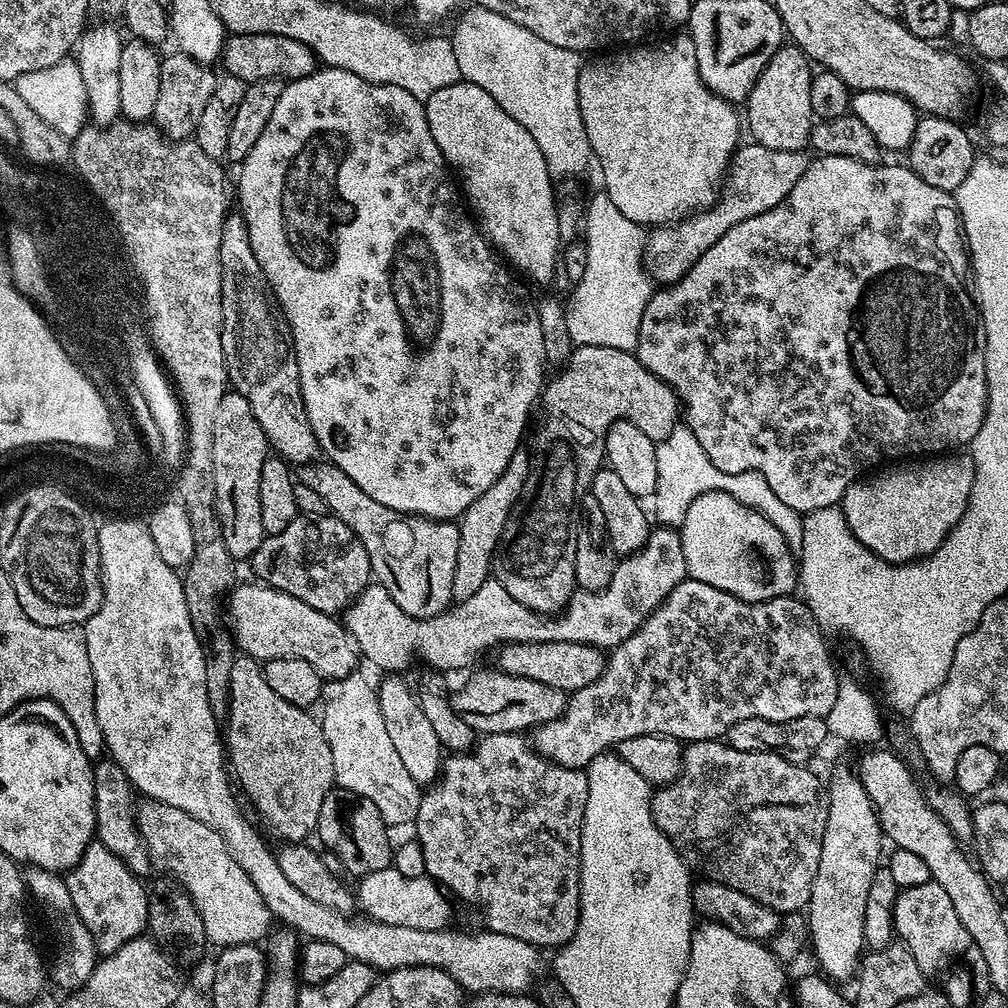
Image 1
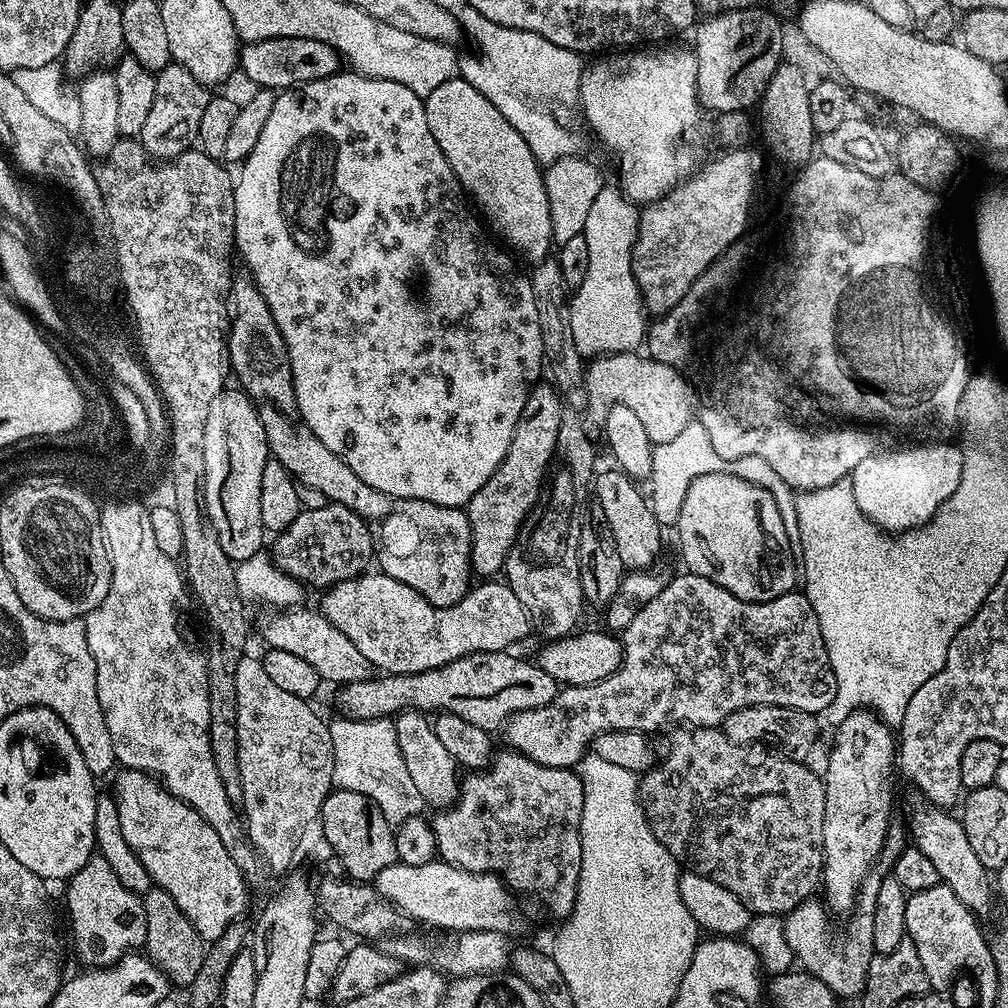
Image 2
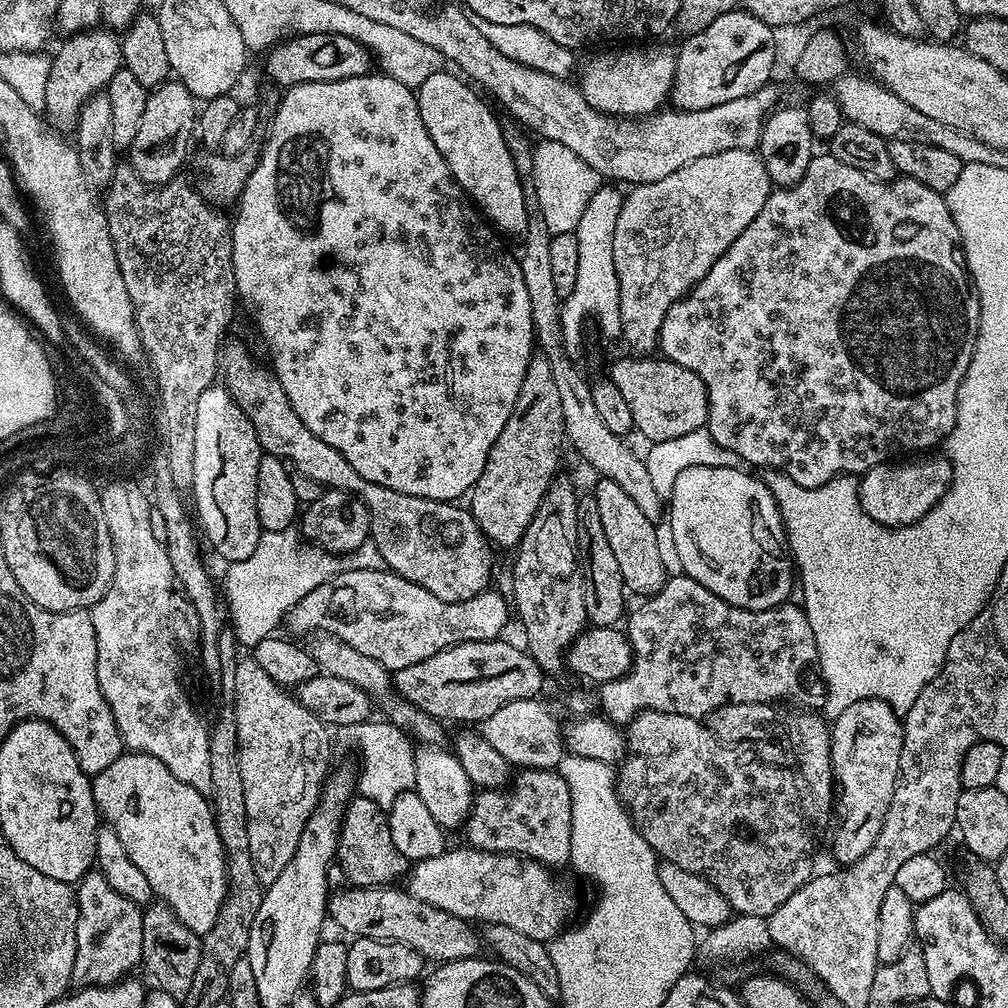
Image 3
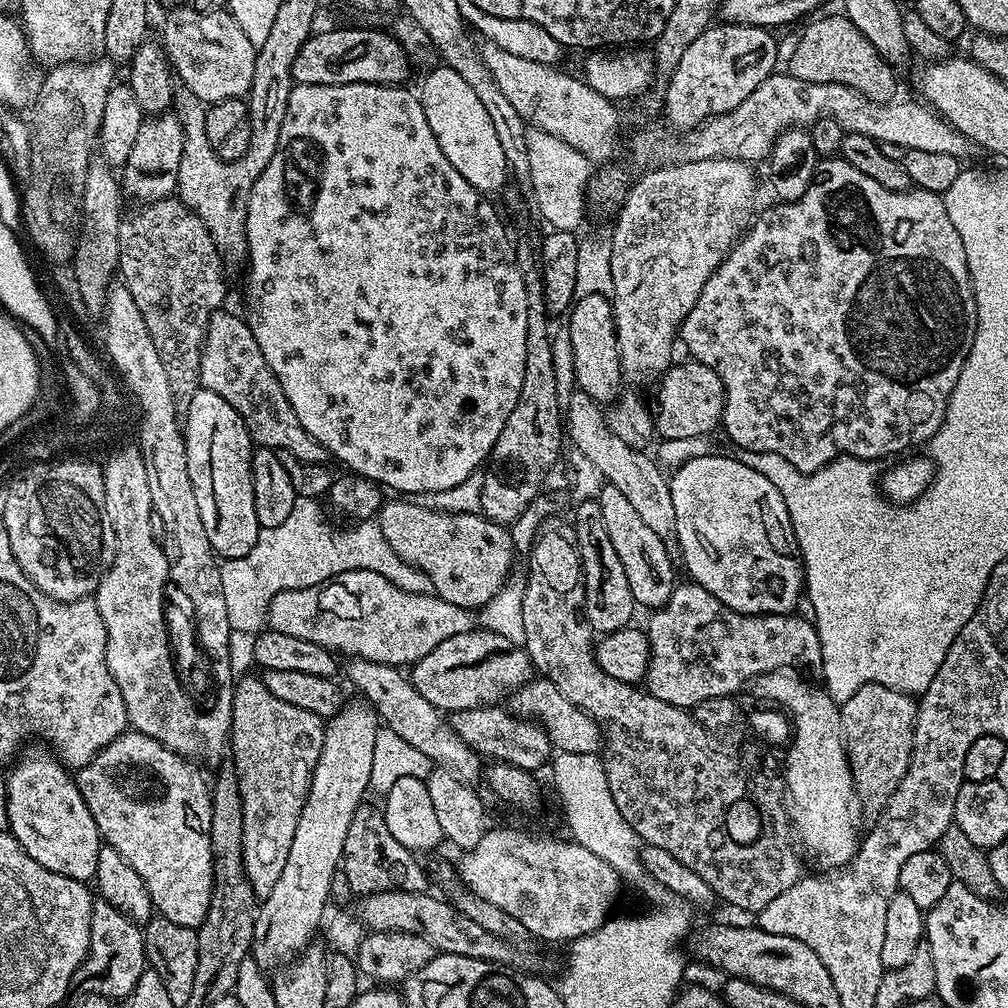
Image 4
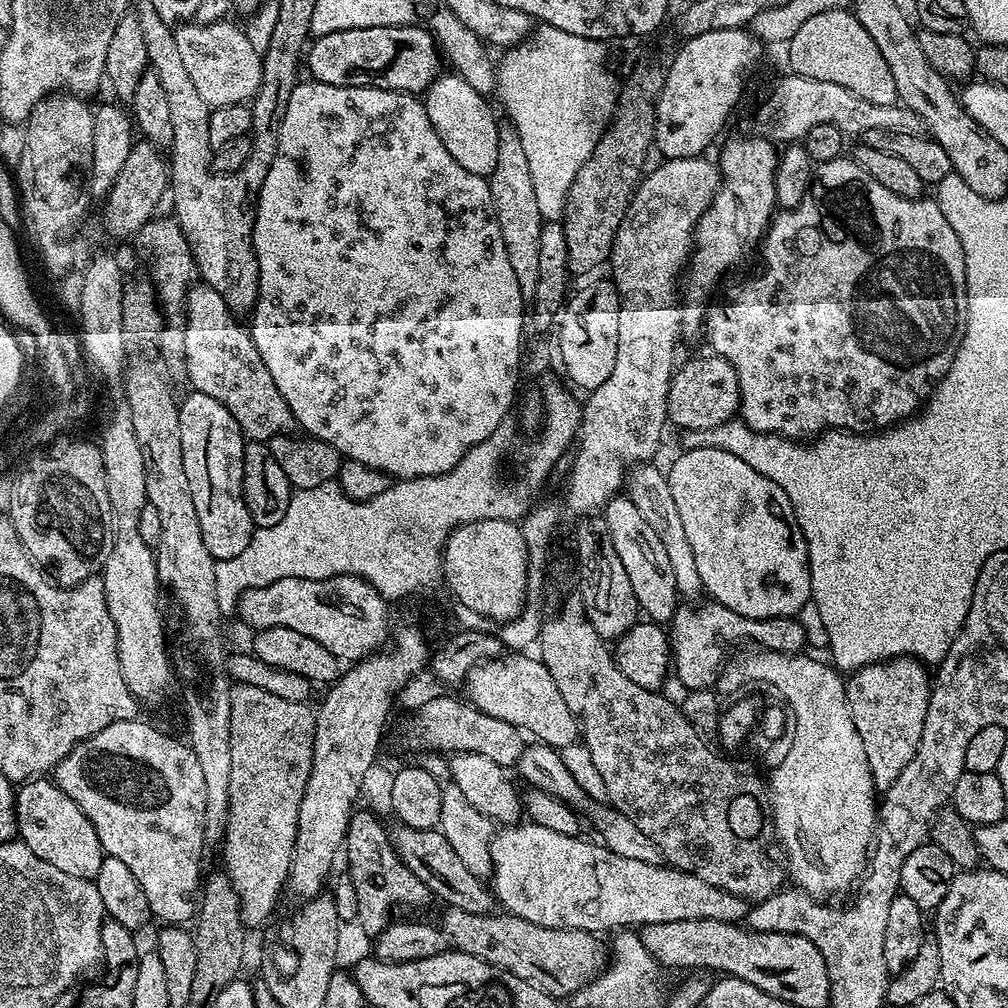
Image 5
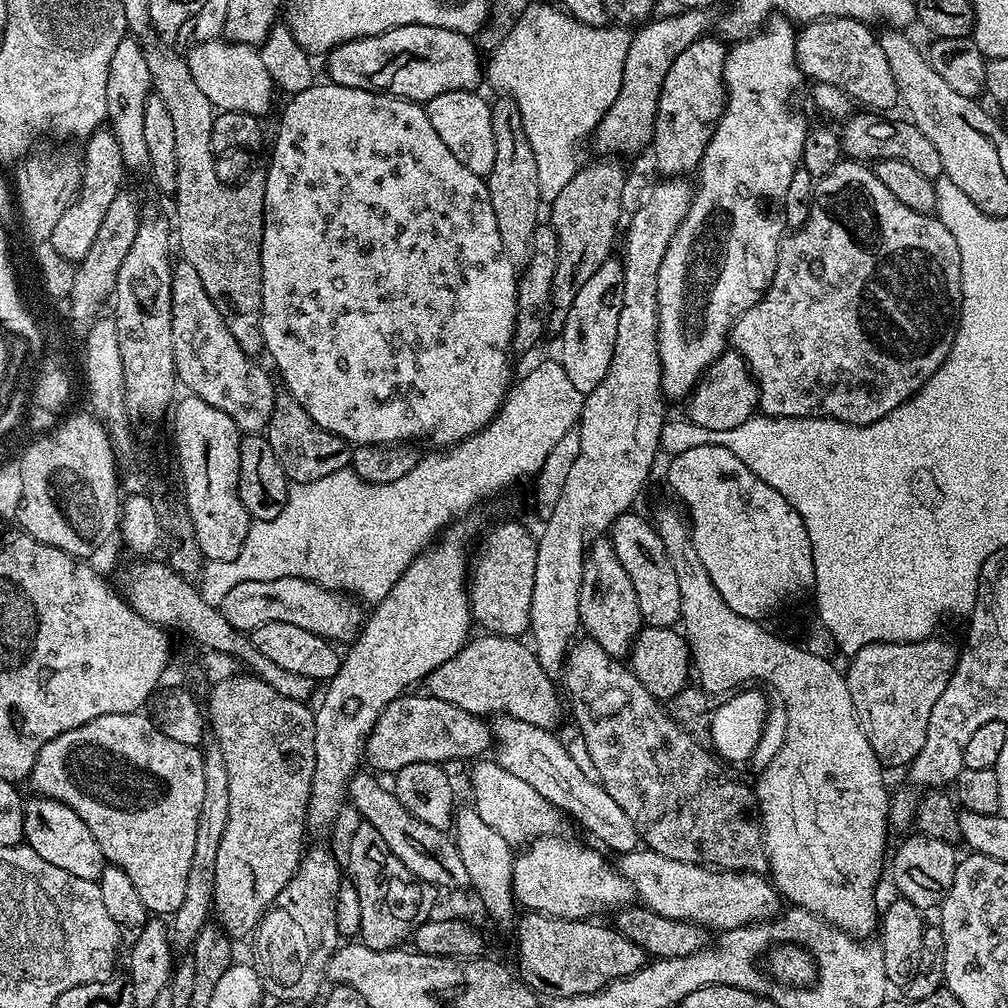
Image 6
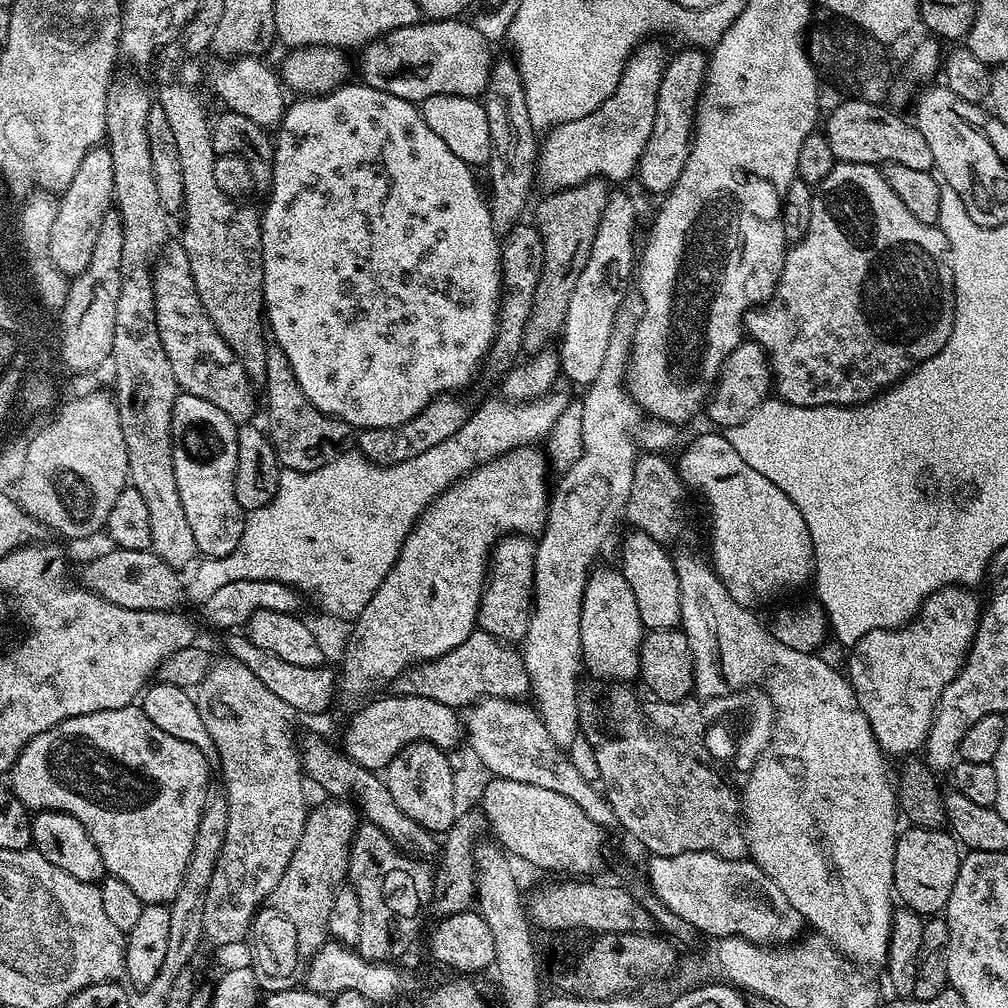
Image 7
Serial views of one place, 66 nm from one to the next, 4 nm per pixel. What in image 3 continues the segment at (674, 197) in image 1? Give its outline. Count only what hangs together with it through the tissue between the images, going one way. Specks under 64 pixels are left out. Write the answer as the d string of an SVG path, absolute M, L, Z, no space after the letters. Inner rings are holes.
M616 46L613 52L600 52L578 68L580 93L605 116L643 118L661 111L663 100L669 99L672 79L676 73L673 49ZM584 64L584 65L583 65Z

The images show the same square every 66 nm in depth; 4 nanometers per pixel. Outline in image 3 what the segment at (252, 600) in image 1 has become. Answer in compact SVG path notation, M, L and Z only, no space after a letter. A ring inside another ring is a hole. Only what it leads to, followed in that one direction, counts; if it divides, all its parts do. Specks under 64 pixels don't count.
M320 634L313 640L316 641L310 644L310 651L317 669L323 675L343 678L345 682L351 682L352 685L358 686L358 690L362 690L367 696L372 697L379 707L380 704L384 707L385 714L383 715L389 723L401 728L420 744L443 745L445 743L445 725L430 714L423 712L418 706L414 706L410 701L405 700L394 687L393 673L384 668L382 662L374 662L374 658L366 658L366 654L354 650L354 646L346 646L346 642L342 642L336 636Z

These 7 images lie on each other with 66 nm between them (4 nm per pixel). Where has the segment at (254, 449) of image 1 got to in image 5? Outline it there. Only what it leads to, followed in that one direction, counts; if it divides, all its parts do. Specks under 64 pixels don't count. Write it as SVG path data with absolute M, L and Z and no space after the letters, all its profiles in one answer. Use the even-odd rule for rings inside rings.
M189 391L185 400L179 401L180 425L182 426L182 466L186 470L186 478L190 481L190 495L194 497L194 510L198 514L198 526L202 526L202 542L206 542L206 550L210 550L212 559L233 560L246 546L250 546L250 538L254 531L252 515L244 501L244 446L245 438L238 422L234 422L234 414L222 406L210 394Z

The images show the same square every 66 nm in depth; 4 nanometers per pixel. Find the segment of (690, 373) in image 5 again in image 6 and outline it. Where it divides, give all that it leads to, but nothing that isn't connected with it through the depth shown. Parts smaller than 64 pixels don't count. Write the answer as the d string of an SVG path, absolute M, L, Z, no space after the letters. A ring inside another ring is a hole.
M726 350L701 376L691 396L687 397L687 419L693 420L706 430L734 430L734 426L742 426L757 411L760 402L760 387L756 378L748 369L748 364L735 350Z

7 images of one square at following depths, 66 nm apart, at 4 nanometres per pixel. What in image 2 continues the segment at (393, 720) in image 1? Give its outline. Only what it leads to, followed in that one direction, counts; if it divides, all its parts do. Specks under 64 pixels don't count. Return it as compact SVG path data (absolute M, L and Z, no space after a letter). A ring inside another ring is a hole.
M405 710L394 720L398 749L406 764L407 773L410 774L410 784L421 795L423 803L432 810L449 808L460 793L461 773L454 758L449 751L438 742L433 728L433 721L425 713L415 710Z

